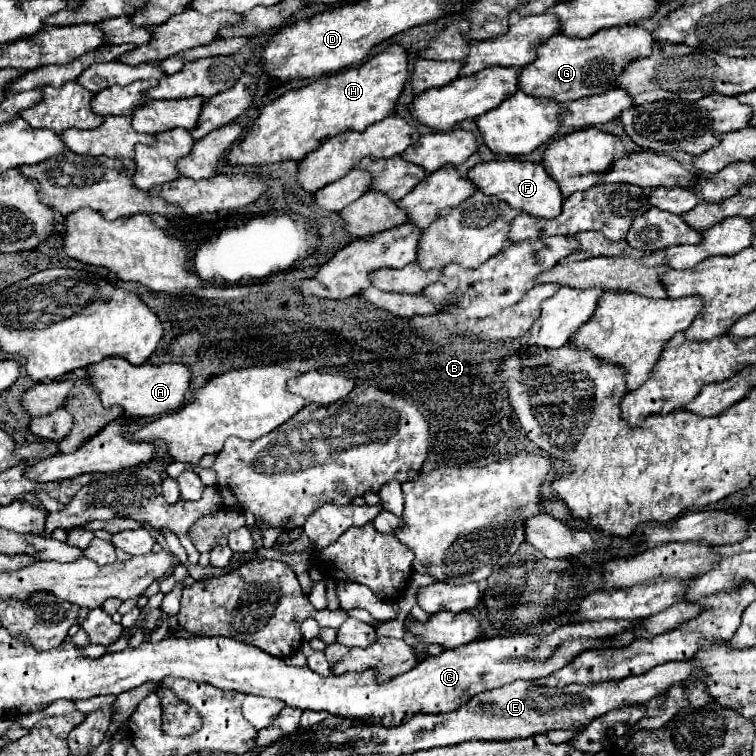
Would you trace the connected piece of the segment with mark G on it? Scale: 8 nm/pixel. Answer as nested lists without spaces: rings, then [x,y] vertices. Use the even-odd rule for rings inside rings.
[[[615,26],[615,28],[605,28],[605,30],[599,30],[595,32],[593,36],[589,38],[569,38],[565,34],[555,34],[551,36],[547,42],[535,46],[535,52],[537,52],[537,60],[527,64],[521,74],[519,74],[519,88],[529,94],[529,96],[535,96],[535,98],[551,98],[551,100],[557,100],[557,102],[569,102],[569,100],[575,100],[575,98],[557,98],[557,96],[591,96],[591,94],[601,94],[605,90],[611,90],[615,88],[615,78],[623,72],[623,68],[635,60],[635,58],[641,58],[641,56],[649,56],[651,54],[651,46],[655,44],[653,36],[643,30],[641,26]]]

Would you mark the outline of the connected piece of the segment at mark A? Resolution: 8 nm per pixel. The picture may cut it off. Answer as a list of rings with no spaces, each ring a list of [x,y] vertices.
[[[107,358],[97,364],[89,364],[85,368],[89,372],[89,380],[93,388],[99,392],[99,398],[105,408],[119,404],[127,416],[131,418],[147,418],[159,414],[171,414],[183,406],[185,394],[191,380],[191,370],[179,364],[129,364],[123,358]]]

